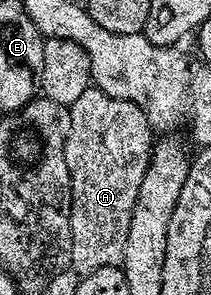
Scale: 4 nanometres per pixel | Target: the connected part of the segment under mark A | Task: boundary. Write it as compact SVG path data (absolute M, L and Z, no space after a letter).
M93 87L86 89L76 103L68 106L70 130L66 140L66 162L70 172L70 226L72 227L72 267L80 275L100 267L121 266L124 247L128 247L128 227L132 223L132 207L140 195L144 171L150 166L150 151L156 140L144 111L136 103L112 99Z

